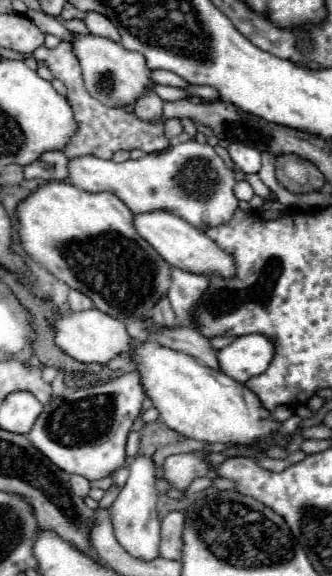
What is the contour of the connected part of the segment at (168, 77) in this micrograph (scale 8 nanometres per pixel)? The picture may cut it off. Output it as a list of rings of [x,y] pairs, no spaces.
[[[156,70],[156,72],[152,72],[152,80],[154,80],[156,84],[164,84],[164,86],[180,86],[180,88],[188,88],[188,86],[190,86],[190,82],[182,80],[178,74],[166,72],[166,70]]]

